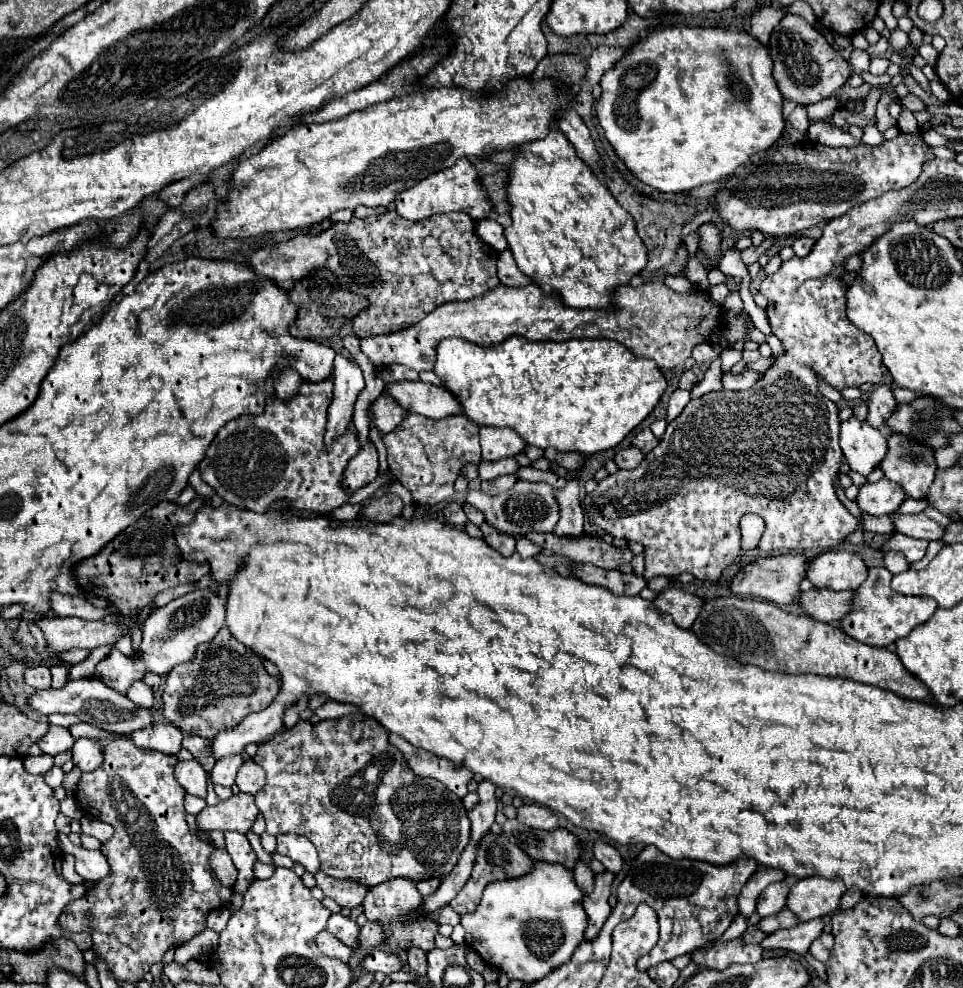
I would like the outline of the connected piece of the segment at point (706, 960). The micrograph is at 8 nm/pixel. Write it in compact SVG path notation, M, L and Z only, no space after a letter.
M740 938L730 942L716 942L708 950L698 950L692 960L702 968L726 970L730 964L754 964L762 960L762 948L758 944L744 944Z

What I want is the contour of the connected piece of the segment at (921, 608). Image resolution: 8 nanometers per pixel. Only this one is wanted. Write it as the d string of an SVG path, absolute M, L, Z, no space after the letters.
M870 568L866 582L854 592L850 600L850 612L840 620L840 628L854 640L870 646L888 646L900 636L906 636L914 626L924 624L938 608L930 598L900 596L890 588L892 574L886 568Z

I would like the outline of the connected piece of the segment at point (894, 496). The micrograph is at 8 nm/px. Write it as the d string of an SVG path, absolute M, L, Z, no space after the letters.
M882 478L874 484L864 484L860 488L856 504L862 512L870 516L884 516L884 514L892 514L902 504L904 498L906 494L900 486Z

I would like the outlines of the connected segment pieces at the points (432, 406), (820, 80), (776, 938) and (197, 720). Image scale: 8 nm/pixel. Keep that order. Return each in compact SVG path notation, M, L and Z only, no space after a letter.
M390 382L384 386L384 394L392 396L404 410L428 416L432 420L446 418L448 414L460 414L460 404L442 386L426 382Z
M786 14L774 28L768 50L774 62L774 80L778 82L782 96L804 106L834 96L850 76L850 64L842 54L834 50L816 28L794 14Z
M816 918L816 920L810 920L810 922L800 922L792 928L786 928L786 930L776 930L772 932L770 936L766 936L760 946L764 950L786 950L786 952L794 952L798 954L800 958L806 956L810 944L820 936L822 932L822 920Z
M222 638L218 646L200 644L192 660L174 666L166 676L162 692L164 716L186 734L214 738L220 730L236 726L244 716L270 706L280 690L276 678L266 672L260 656L240 642L236 646L228 646L226 642L228 638Z

